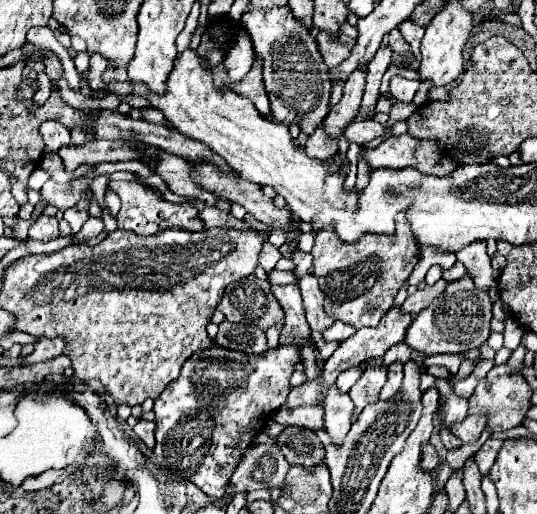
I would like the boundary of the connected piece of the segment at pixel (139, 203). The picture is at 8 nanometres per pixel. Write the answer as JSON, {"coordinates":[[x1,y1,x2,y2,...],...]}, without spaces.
{"coordinates":[[109,182,107,190,115,192,121,198,121,210,119,210,119,228,121,230,131,230,139,236,151,236,159,230,169,228,181,228,192,232,203,232,203,220,199,218,199,210,193,208,191,204,171,204,157,196,155,188,143,184,143,182]]}

